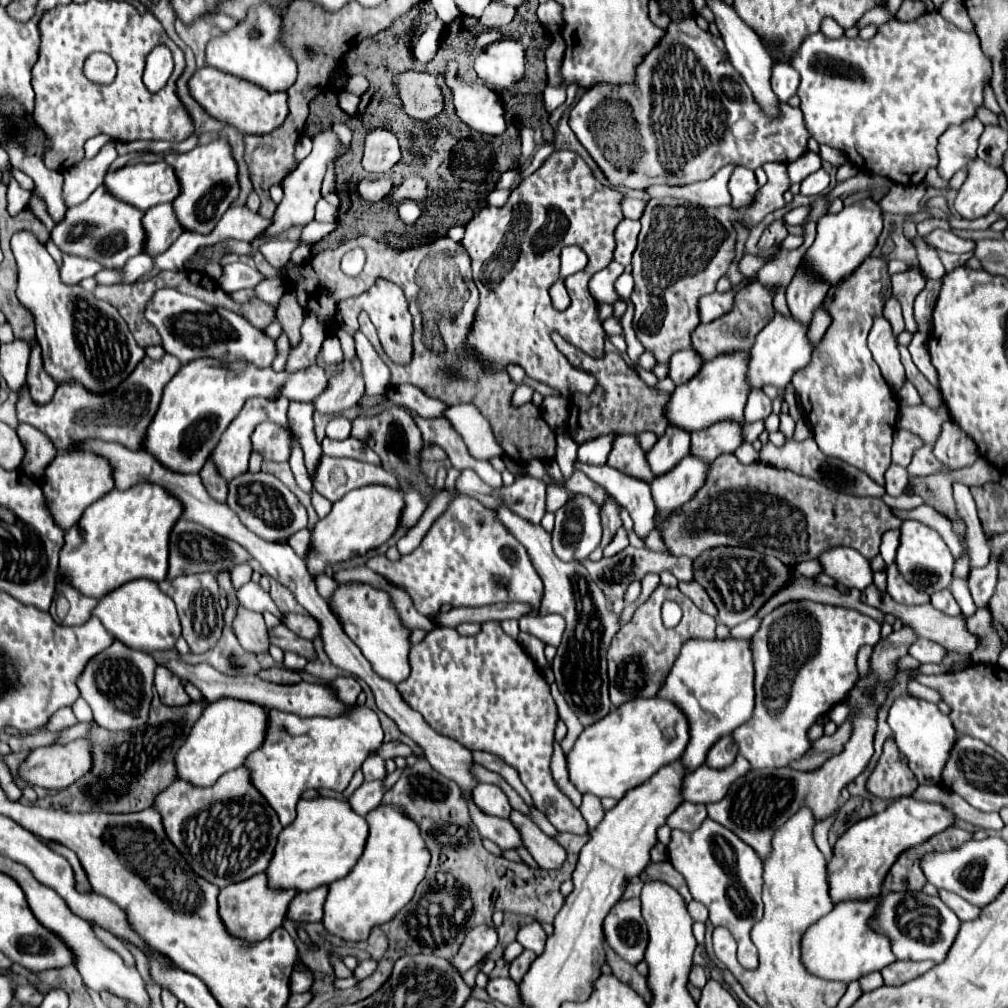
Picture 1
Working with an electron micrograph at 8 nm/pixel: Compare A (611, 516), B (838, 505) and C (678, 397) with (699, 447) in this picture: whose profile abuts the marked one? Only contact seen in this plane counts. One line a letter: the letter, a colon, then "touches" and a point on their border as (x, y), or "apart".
A: apart
B: touches (720, 455)
C: touches (714, 423)

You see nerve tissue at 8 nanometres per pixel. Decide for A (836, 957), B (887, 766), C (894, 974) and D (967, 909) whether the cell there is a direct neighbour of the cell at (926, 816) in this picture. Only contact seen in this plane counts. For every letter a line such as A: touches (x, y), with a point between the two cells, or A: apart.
A: touches (856, 900)
B: touches (901, 797)
C: apart
D: apart

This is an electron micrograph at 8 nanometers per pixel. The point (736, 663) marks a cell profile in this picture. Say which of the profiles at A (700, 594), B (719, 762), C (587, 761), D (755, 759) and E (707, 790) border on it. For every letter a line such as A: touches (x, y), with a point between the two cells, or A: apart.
A: apart
B: touches (713, 744)
C: touches (685, 719)
D: touches (753, 687)
E: touches (694, 769)

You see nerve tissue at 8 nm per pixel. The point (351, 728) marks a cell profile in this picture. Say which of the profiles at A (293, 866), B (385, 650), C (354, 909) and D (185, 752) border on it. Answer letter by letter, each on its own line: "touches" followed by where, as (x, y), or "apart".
A: touches (295, 816)
B: apart
C: apart
D: touches (261, 742)

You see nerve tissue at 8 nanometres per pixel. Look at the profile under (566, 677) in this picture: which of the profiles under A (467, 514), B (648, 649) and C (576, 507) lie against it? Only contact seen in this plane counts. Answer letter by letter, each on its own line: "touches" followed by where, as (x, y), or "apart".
A: touches (527, 555)
B: touches (606, 667)
C: touches (553, 547)

